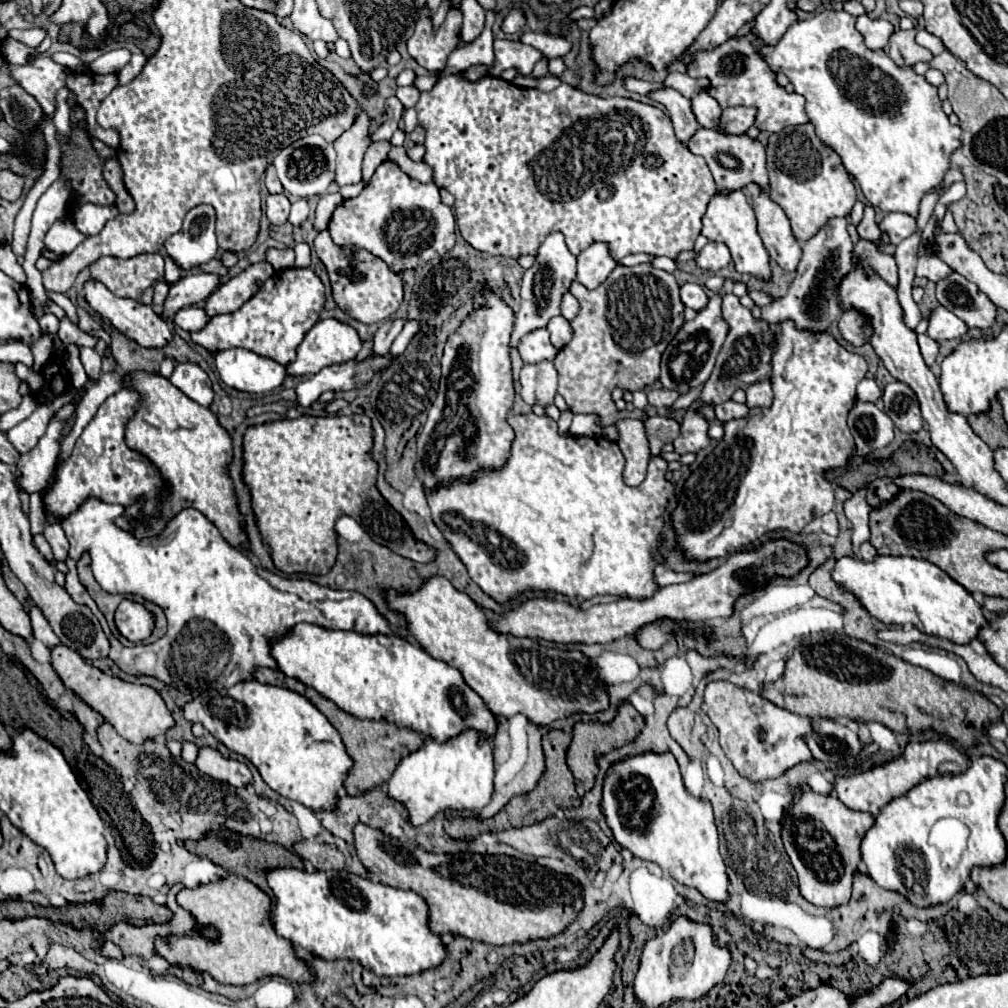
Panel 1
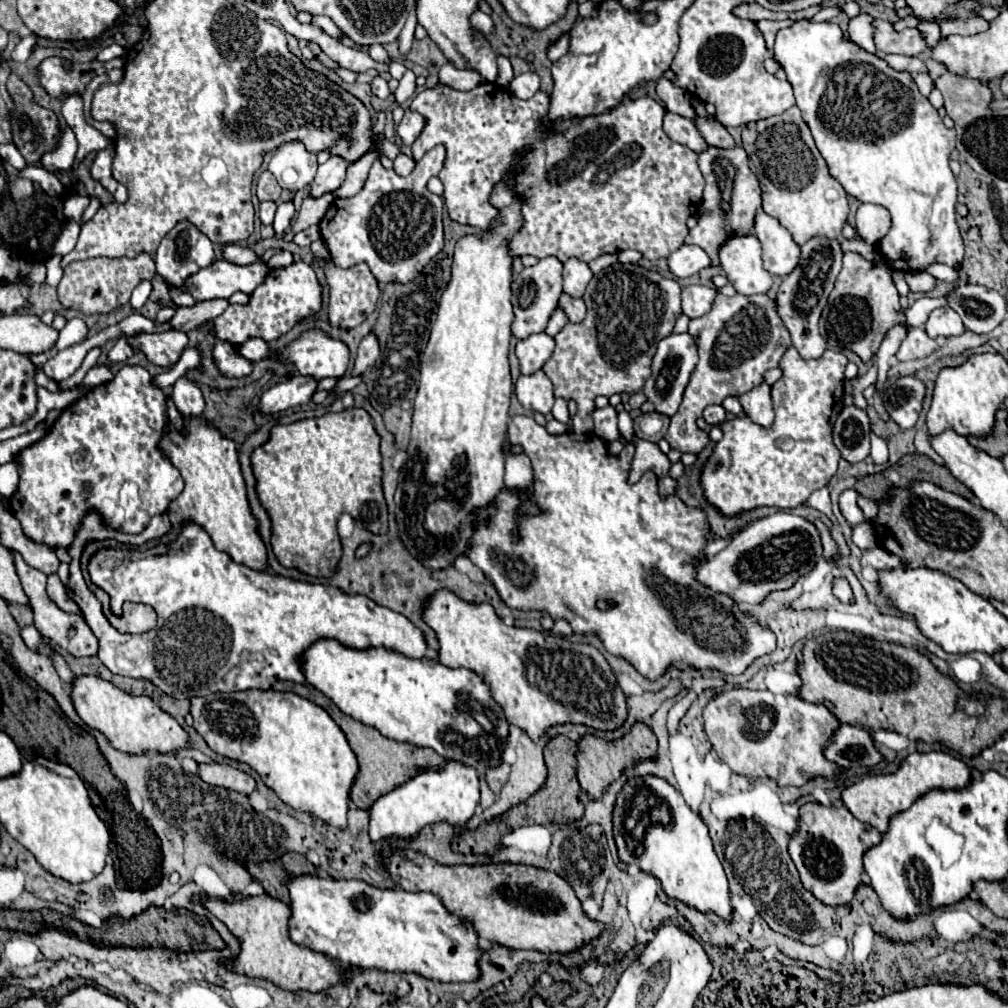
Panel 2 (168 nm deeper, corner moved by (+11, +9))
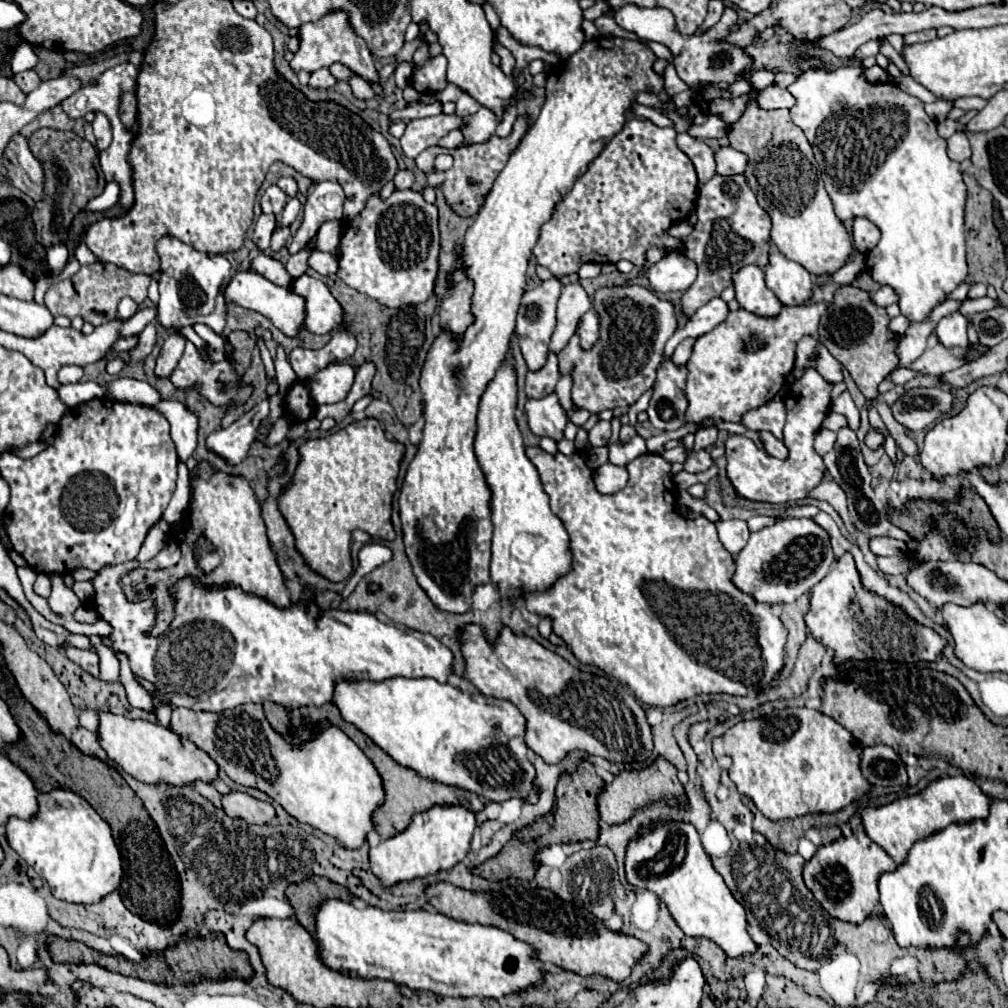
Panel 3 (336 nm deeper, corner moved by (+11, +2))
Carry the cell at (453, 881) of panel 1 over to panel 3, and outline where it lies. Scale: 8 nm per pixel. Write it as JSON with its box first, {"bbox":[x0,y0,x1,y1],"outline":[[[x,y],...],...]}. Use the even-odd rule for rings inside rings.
{"bbox":[424,882,646,982],"outline":[[[436,882],[424,888],[428,904],[438,912],[462,920],[462,922],[478,922],[484,926],[496,926],[516,940],[530,944],[538,958],[546,964],[560,966],[580,976],[602,974],[614,982],[622,982],[630,976],[632,966],[644,954],[646,944],[608,930],[594,914],[586,908],[574,906],[572,902],[564,902],[554,892],[544,888],[506,888],[502,892],[472,892],[448,882]]]}

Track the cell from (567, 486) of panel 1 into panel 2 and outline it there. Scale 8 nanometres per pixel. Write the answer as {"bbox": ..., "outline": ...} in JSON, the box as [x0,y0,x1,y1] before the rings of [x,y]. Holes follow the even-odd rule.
{"bbox":[468,417,776,681],"outline":[[[512,417],[510,423],[508,423],[508,439],[510,439],[514,451],[524,451],[530,457],[532,467],[534,467],[532,501],[546,513],[540,513],[536,517],[520,517],[516,513],[516,507],[520,505],[518,493],[502,489],[490,509],[476,511],[478,521],[484,521],[486,515],[490,515],[492,521],[488,523],[488,527],[478,525],[472,539],[470,539],[470,543],[468,543],[468,557],[472,559],[474,565],[478,565],[488,575],[488,579],[492,581],[492,585],[496,587],[496,591],[500,593],[502,601],[508,607],[522,609],[522,611],[542,611],[542,613],[550,615],[552,619],[564,619],[564,621],[568,621],[568,625],[572,627],[574,633],[596,633],[602,639],[604,649],[608,653],[626,659],[628,663],[632,663],[636,667],[636,671],[640,675],[644,675],[650,681],[660,679],[670,667],[676,667],[680,671],[686,671],[686,669],[698,669],[698,671],[718,669],[718,671],[728,673],[728,675],[740,675],[752,665],[752,661],[756,661],[758,657],[762,657],[766,653],[772,653],[776,649],[776,635],[770,627],[758,623],[754,617],[744,615],[740,609],[736,609],[736,603],[732,601],[732,597],[724,597],[722,593],[712,593],[712,589],[708,589],[706,585],[700,585],[700,581],[696,581],[696,569],[698,567],[694,565],[694,557],[700,555],[704,551],[704,547],[710,543],[708,541],[710,527],[708,527],[708,521],[706,521],[706,511],[698,509],[698,507],[688,507],[678,497],[664,499],[658,491],[658,477],[652,471],[644,473],[642,479],[638,481],[638,485],[630,485],[628,483],[628,471],[632,467],[632,457],[634,457],[634,445],[632,443],[626,443],[622,453],[618,457],[612,457],[608,453],[606,441],[602,441],[594,433],[578,437],[578,441],[574,439],[572,433],[564,433],[564,435],[554,437],[542,425],[538,425],[532,417]],[[512,529],[516,529],[520,533],[520,543],[512,543]],[[598,601],[612,601],[614,605],[610,609],[598,609],[596,607]]]}

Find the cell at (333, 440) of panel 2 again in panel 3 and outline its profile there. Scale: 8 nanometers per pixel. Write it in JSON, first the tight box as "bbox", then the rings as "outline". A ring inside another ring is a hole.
{"bbox":[278,418,404,582],"outline":[[[374,418],[354,420],[346,428],[332,432],[324,438],[306,440],[298,448],[300,462],[294,470],[292,482],[280,492],[278,508],[286,518],[294,538],[296,550],[304,558],[304,562],[324,578],[332,582],[342,582],[352,574],[352,558],[350,558],[350,534],[354,528],[368,532],[372,538],[394,540],[394,528],[390,522],[392,514],[392,496],[396,492],[396,476],[400,468],[400,460],[404,454],[404,444],[388,440],[382,428],[382,422]]]}

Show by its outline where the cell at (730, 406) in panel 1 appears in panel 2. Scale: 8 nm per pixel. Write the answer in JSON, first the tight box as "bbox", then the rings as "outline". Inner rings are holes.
{"bbox":[702,405,726,425],"outline":[[[710,405],[704,409],[702,417],[708,425],[722,425],[726,421],[726,411],[720,405]]]}

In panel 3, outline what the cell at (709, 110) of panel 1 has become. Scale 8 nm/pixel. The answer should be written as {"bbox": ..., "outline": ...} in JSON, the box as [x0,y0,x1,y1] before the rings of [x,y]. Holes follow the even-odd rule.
{"bbox":[714,146,748,176],"outline":[[[720,146],[716,150],[714,158],[716,158],[716,172],[724,174],[724,176],[742,174],[746,168],[746,162],[748,162],[748,158],[742,152],[734,150],[732,146]]]}

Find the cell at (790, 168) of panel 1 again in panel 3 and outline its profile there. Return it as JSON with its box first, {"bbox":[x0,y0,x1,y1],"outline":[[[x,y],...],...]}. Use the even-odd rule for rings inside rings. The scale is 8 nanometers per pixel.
{"bbox":[730,104,852,274],"outline":[[[748,104],[744,116],[730,126],[730,146],[748,156],[744,176],[758,198],[758,204],[772,218],[772,242],[790,260],[802,264],[810,274],[834,274],[852,250],[852,238],[834,212],[824,188],[818,162],[804,132],[792,122],[786,110],[764,112]]]}

